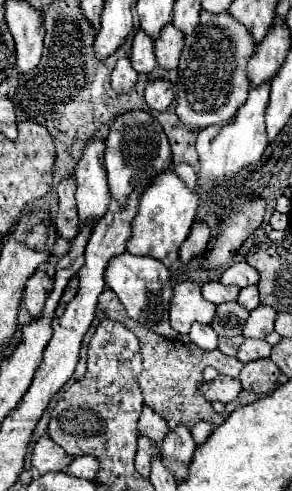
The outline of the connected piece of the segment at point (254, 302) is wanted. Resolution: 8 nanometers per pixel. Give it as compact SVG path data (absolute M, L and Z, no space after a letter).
M248 286L248 288L244 288L244 290L240 290L240 294L238 294L238 298L236 298L236 302L240 304L240 306L244 306L246 310L254 310L260 302L258 302L258 290L256 290L256 286Z

